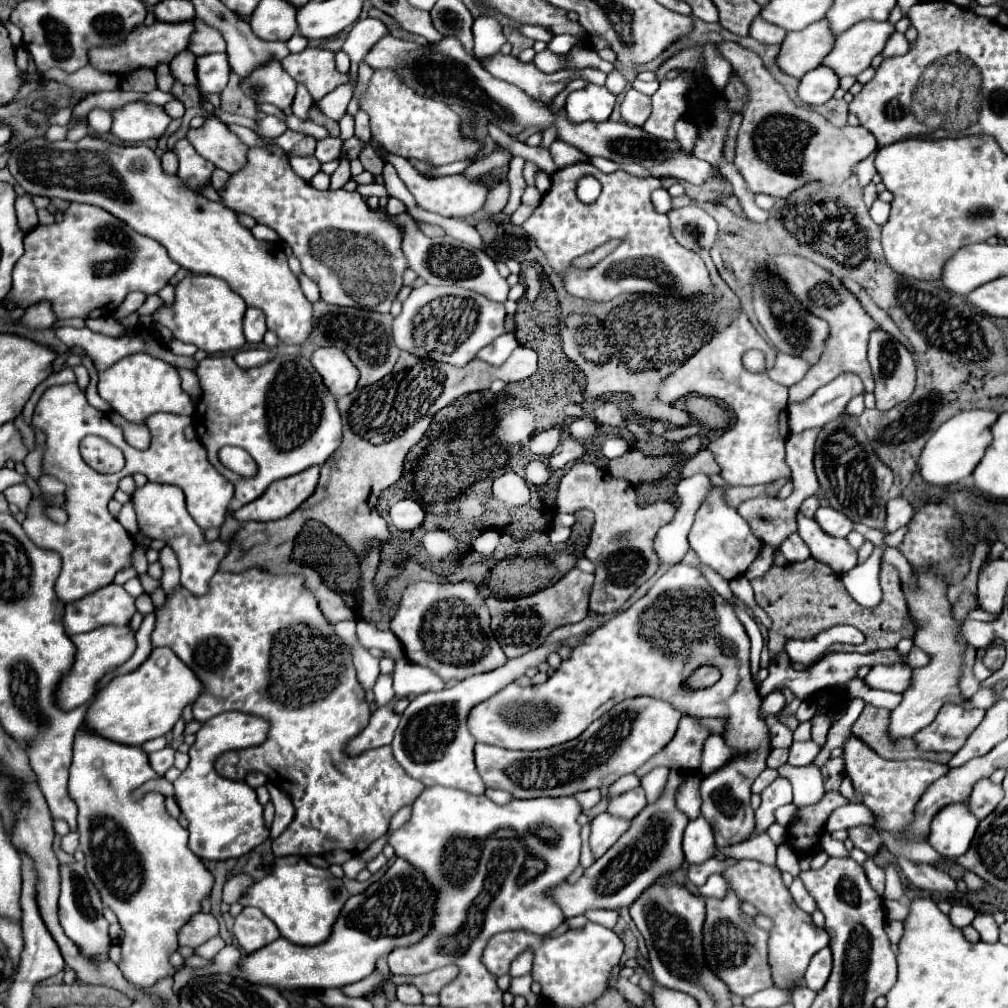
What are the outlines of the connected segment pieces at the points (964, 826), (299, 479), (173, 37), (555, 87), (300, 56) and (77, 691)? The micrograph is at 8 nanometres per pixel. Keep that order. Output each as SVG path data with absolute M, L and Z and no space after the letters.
M950 803L938 811L930 823L928 843L944 857L960 857L968 851L970 841L976 833L978 819L970 813L970 803Z
M314 465L310 469L304 469L302 473L296 473L294 477L276 481L274 485L270 485L270 489L266 489L262 497L238 509L234 517L238 521L282 519L292 511L296 511L316 491L318 477L320 477L320 467Z
M156 21L150 27L138 25L134 29L134 33L130 33L126 37L124 43L116 45L116 47L108 47L108 49L94 49L90 53L90 63L98 69L98 71L108 71L108 73L126 73L128 69L138 69L138 67L156 67L160 61L168 63L172 61L180 51L184 51L188 47L190 41L190 33L194 31L192 21L188 23L160 23Z
M496 53L494 57L488 57L486 61L480 59L480 63L482 63L482 67L488 69L488 73L492 77L508 81L508 83L520 87L524 93L532 95L534 99L546 101L546 103L550 103L576 77L582 77L596 85L604 85L604 81L606 81L606 73L602 73L600 69L594 69L594 67L588 67L582 71L570 69L570 71L558 71L558 73L546 75L546 73L538 71L534 63L522 63L520 59L516 59L512 55L502 55L502 53Z
M308 47L302 53L290 53L286 59L282 59L282 67L290 77L308 87L314 101L320 101L338 85L350 81L350 75L344 75L336 69L334 53L328 49Z
M106 625L106 627L98 627L94 631L88 633L80 633L72 637L72 643L76 645L76 663L70 669L70 673L62 679L58 693L56 693L56 701L58 705L66 711L66 709L74 709L86 701L90 701L90 697L96 691L96 683L112 669L116 669L118 665L122 665L124 661L128 661L132 657L132 653L136 651L136 633L132 631L130 625Z

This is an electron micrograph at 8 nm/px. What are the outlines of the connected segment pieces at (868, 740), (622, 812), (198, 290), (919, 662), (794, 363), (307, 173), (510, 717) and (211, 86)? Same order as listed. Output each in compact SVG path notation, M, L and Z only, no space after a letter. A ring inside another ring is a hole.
M866 705L852 727L852 735L864 741L872 751L876 751L884 759L922 757L936 763L948 763L952 759L952 753L920 753L914 739L908 739L908 747L892 747L892 741L888 739L888 723L890 723L888 709Z
M638 786L620 797L614 797L608 805L608 811L616 817L630 819L630 817L636 817L644 807L646 807L646 795L644 795L644 789Z
M188 275L186 279L182 279L176 285L176 303L170 309L166 309L166 307L158 309L154 313L154 323L166 325L174 333L174 337L178 341L192 343L198 349L214 355L214 353L226 353L226 351L242 349L242 345L246 343L244 333L242 333L242 317L244 317L244 311L246 311L246 303L242 301L242 297L238 297L222 279L212 277L212 275Z
M916 645L910 649L910 653L906 655L906 665L910 665L912 669L914 667L924 667L926 663L930 661L930 657L926 657L926 653L922 649L918 649Z
M778 353L776 365L774 365L774 369L768 371L768 375L778 383L796 383L806 375L808 369L810 367L806 361L802 361L802 357Z
M290 157L290 167L304 181L310 181L320 171L320 163L316 157Z
M684 563L674 565L666 575L662 575L656 585L638 599L630 609L618 613L602 627L584 635L584 639L572 649L570 657L548 677L542 685L520 687L516 683L506 685L494 697L474 705L468 713L468 729L478 743L498 745L504 749L548 749L582 735L592 721L602 717L608 709L618 705L628 697L652 695L670 701L678 711L692 717L724 717L728 721L726 743L740 751L752 751L752 759L736 759L724 769L704 777L702 781L702 817L710 821L714 829L718 847L734 845L750 835L752 815L750 815L750 785L758 773L766 767L766 755L770 753L768 727L760 719L760 699L756 685L750 675L750 639L744 625L736 617L732 605L722 599L706 581L706 577ZM702 665L714 665L720 669L720 679L702 691L692 691L686 681Z
M210 53L206 57L196 57L200 105L208 101L206 95L222 93L222 89L228 83L228 75L230 75L230 65L228 65L226 53Z

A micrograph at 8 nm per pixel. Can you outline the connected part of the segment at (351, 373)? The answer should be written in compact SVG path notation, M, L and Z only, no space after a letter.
M334 347L316 349L310 361L324 377L326 387L336 397L342 397L354 391L358 383L358 369L354 369L354 363L346 357L346 353L342 353L342 349L334 349Z

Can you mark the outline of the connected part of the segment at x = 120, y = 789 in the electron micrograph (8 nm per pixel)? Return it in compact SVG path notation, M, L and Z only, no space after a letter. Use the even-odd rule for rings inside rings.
M86 725L78 729L74 737L68 793L78 807L80 849L86 855L86 871L90 881L100 891L104 905L118 915L118 923L124 929L124 939L120 943L122 959L118 967L128 981L142 987L152 987L160 979L174 975L176 969L170 965L170 955L178 949L176 935L180 927L200 911L200 901L210 893L214 883L214 877L204 867L200 857L188 849L188 831L168 815L164 795L148 791L142 799L134 799L134 791L138 787L158 777L160 775L150 767L148 753L142 747L114 743L96 735Z

